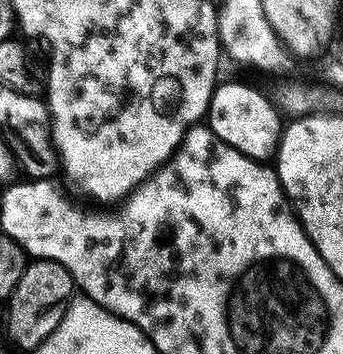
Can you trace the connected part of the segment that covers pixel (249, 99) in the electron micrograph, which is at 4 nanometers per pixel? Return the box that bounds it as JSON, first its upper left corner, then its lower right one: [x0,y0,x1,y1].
[206,82,285,160]

